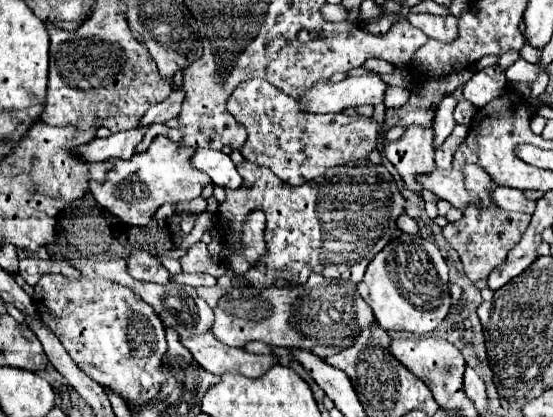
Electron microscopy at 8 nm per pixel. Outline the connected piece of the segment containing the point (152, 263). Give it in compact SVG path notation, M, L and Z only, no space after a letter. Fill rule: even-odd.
M130 248L128 274L136 280L158 282L158 284L166 284L170 278L168 270L158 262L158 258L154 258L150 252L142 248Z

